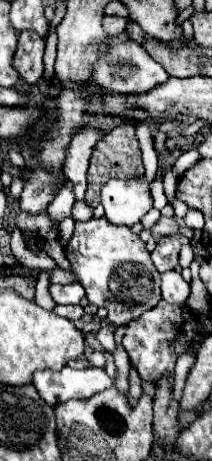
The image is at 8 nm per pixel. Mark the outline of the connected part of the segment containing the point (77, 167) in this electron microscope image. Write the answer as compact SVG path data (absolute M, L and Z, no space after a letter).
M84 128L70 142L68 156L66 156L66 164L64 164L62 172L74 184L76 200L84 200L88 162L90 162L92 150L94 150L96 142L100 140L100 136L102 136L102 130L100 128Z

